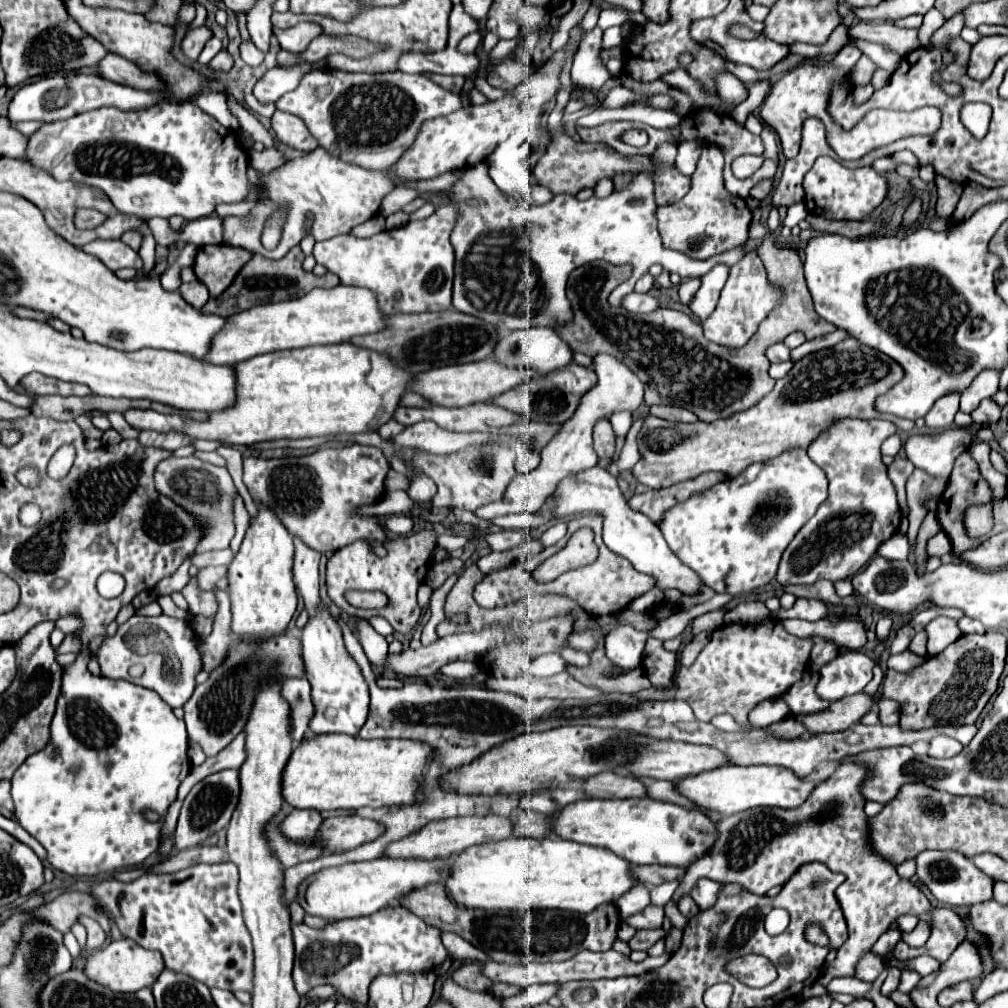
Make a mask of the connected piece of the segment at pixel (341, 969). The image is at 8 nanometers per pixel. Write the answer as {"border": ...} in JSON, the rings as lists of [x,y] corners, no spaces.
{"border":[[[400,905],[384,907],[376,915],[354,917],[328,923],[322,929],[312,929],[304,923],[292,927],[296,959],[294,983],[300,995],[306,995],[316,985],[332,985],[344,999],[352,1003],[368,1003],[368,987],[378,975],[434,971],[448,959],[442,945],[440,929],[426,925],[420,917]]]}

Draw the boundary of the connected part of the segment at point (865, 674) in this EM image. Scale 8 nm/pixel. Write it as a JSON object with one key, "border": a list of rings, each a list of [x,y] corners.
{"border":[[[842,651],[836,659],[828,661],[828,665],[824,665],[820,669],[820,679],[818,679],[818,685],[816,685],[816,695],[824,701],[838,701],[846,695],[856,695],[860,693],[866,683],[872,679],[872,667],[874,667],[874,661],[864,655],[862,651]]]}

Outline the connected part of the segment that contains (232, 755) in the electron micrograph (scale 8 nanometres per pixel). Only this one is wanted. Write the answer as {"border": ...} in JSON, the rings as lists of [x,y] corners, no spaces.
{"border":[[[240,733],[228,747],[224,747],[224,751],[220,751],[220,755],[214,755],[212,759],[206,757],[206,761],[200,767],[192,767],[188,777],[180,783],[180,791],[176,799],[184,799],[188,795],[188,791],[204,777],[218,773],[222,769],[238,769],[246,759],[246,751],[244,751],[244,733]]]}

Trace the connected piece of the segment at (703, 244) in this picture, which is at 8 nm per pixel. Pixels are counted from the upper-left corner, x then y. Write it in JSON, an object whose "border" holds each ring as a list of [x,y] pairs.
{"border":[[[704,145],[696,171],[690,175],[690,191],[676,203],[658,207],[658,231],[664,247],[682,249],[692,259],[708,259],[724,249],[740,247],[748,241],[752,213],[744,199],[726,191],[722,181],[724,157],[716,145]]]}

